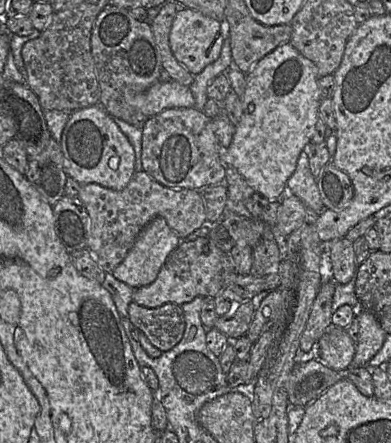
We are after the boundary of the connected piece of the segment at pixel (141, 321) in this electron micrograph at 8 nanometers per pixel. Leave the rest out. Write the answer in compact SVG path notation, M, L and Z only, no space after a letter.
M131 302L128 307L130 322L141 330L148 341L161 352L168 352L182 339L185 320L182 308L174 303L167 303L157 308L146 308Z

